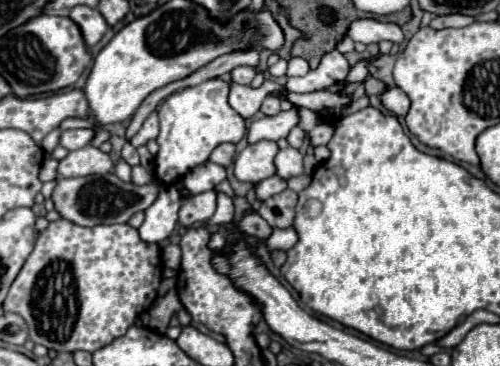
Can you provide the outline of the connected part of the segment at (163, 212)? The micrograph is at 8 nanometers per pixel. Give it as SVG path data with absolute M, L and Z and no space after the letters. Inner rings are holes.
M162 185L158 199L144 211L144 223L138 229L146 243L158 243L174 231L178 223L178 211L182 197L174 185Z

